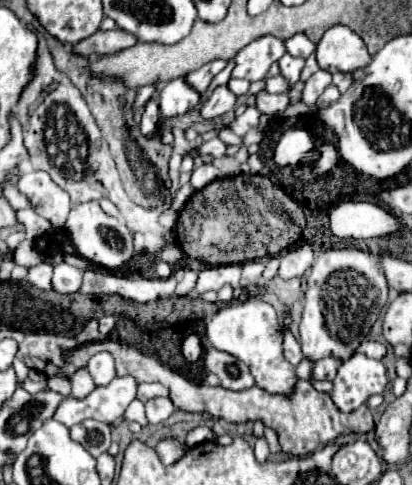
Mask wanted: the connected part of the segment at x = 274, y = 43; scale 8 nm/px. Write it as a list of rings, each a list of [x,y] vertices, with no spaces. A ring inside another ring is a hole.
[[[261,36],[247,44],[235,58],[235,68],[231,78],[245,78],[249,82],[263,80],[269,72],[269,66],[285,54],[283,40],[275,36]]]

